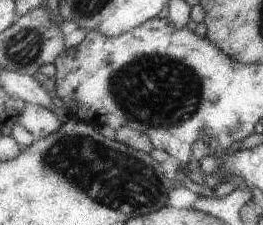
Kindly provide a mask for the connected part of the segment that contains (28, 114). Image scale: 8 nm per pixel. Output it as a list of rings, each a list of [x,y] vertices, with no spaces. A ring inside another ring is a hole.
[[[27,103],[21,113],[21,124],[36,140],[60,130],[64,125],[59,116],[43,105]]]

